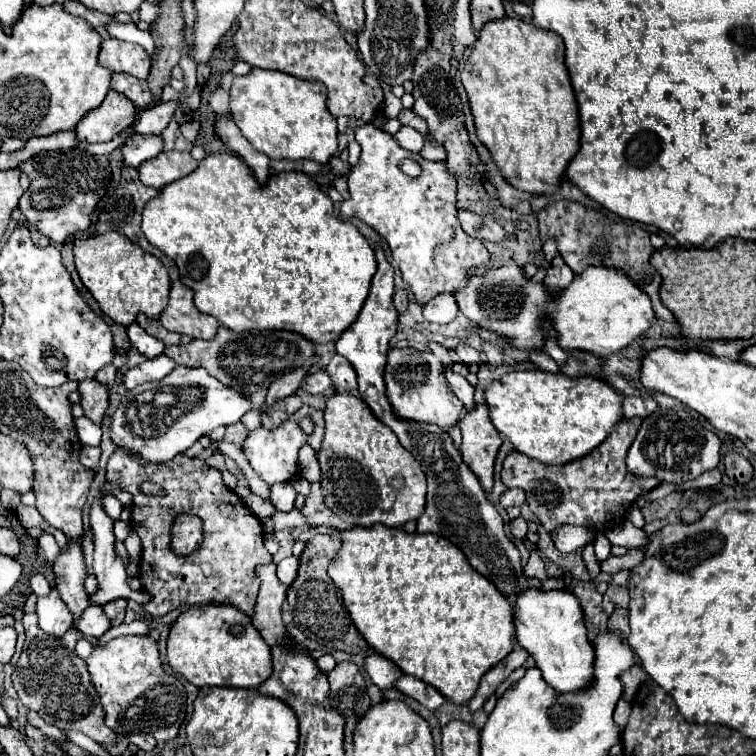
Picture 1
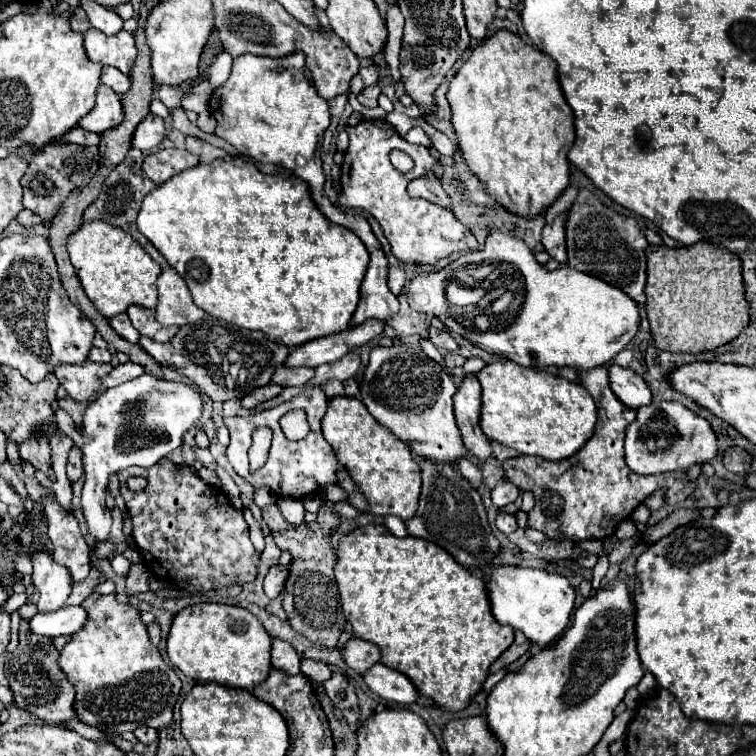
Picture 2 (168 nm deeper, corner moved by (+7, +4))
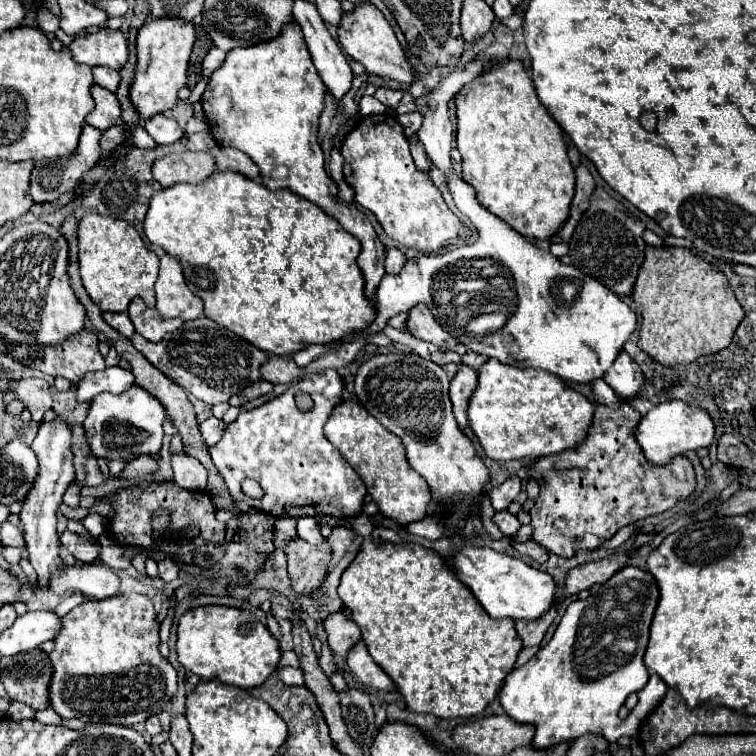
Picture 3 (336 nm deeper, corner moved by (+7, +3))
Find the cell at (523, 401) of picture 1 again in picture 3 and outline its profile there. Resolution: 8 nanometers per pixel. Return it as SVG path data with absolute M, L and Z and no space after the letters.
M488 359L478 369L478 387L468 405L468 423L474 435L480 439L482 449L488 457L496 461L510 459L536 459L544 455L558 455L570 447L578 447L586 439L594 417L594 405L576 389L572 389L564 379L548 373L544 369L520 369L514 365L504 365L496 359Z

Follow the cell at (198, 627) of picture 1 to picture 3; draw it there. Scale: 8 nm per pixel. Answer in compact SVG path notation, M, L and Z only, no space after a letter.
M222 605L196 607L180 617L176 653L180 665L200 679L218 679L240 689L262 685L276 671L280 661L278 641L252 611Z

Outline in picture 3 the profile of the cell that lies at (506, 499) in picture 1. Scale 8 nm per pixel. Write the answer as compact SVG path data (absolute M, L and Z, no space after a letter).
M514 475L510 479L506 479L502 485L494 487L490 491L490 501L492 501L492 507L496 511L502 511L502 509L508 509L508 505L514 501L514 497L520 493L522 489L522 483L520 479Z

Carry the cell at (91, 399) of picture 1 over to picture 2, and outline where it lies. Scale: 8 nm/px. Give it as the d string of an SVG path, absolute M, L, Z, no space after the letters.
M86 358L78 364L58 364L54 368L56 378L66 388L68 396L72 396L78 402L90 402L94 398L94 392L102 384L102 376L106 376L112 370L110 364L98 364Z

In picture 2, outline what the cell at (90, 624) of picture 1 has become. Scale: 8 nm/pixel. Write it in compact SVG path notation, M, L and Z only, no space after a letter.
M64 606L48 614L38 612L28 620L28 630L32 634L56 638L56 636L74 634L74 630L84 626L84 622L86 622L86 612L82 610L82 606Z

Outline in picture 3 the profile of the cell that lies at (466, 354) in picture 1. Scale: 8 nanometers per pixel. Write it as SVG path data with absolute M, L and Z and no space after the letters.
M416 305L410 313L408 313L408 331L424 341L430 341L434 345L438 345L440 349L452 349L456 345L454 337L450 337L442 325L434 319L434 315L430 315L430 309L426 305Z

